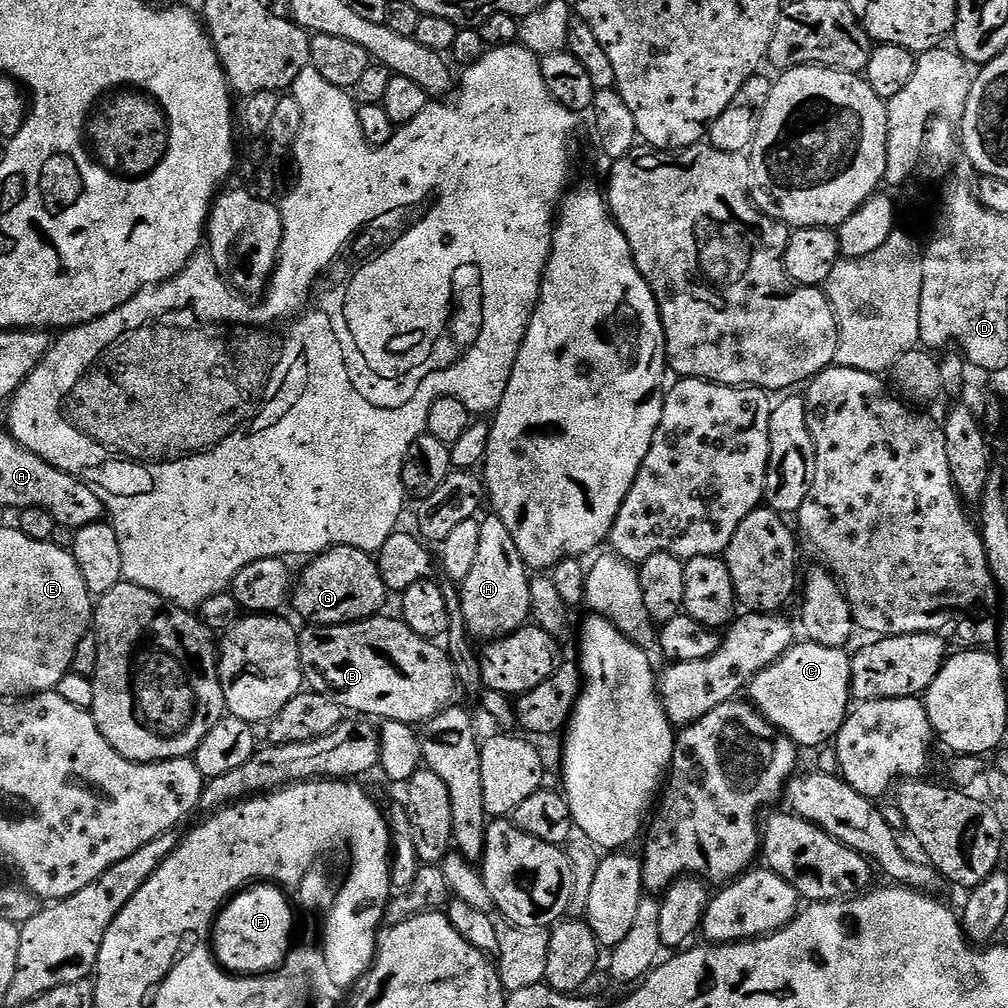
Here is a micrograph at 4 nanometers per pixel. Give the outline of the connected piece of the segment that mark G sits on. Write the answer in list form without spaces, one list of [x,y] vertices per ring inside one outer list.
[[[343,544],[311,557],[307,564],[308,569],[295,577],[290,593],[291,607],[296,607],[297,614],[306,620],[304,622],[309,625],[353,624],[355,620],[367,620],[369,616],[385,611],[384,603],[390,599],[390,593],[386,582],[382,582],[379,563],[369,553]]]

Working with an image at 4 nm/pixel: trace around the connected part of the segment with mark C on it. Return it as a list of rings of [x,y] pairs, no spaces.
[[[793,643],[780,658],[752,677],[746,688],[747,699],[757,712],[801,749],[835,741],[854,700],[849,653],[844,648],[803,643]]]

